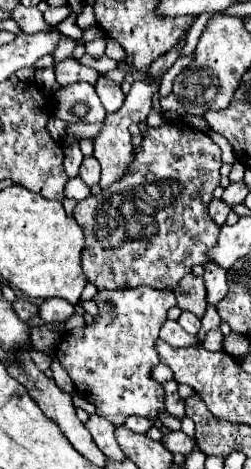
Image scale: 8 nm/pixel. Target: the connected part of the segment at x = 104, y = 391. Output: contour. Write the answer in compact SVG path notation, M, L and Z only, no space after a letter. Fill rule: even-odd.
M137 286L125 290L103 290L93 296L93 302L99 308L99 316L93 324L69 330L61 336L61 344L57 346L57 358L61 366L71 376L77 394L87 402L95 404L97 416L107 418L113 424L123 424L127 416L151 416L155 420L161 412L165 412L165 390L153 380L151 372L159 364L159 356L155 350L155 342L159 338L159 328L167 320L167 310L175 306L175 294L171 290L157 290L151 286Z

